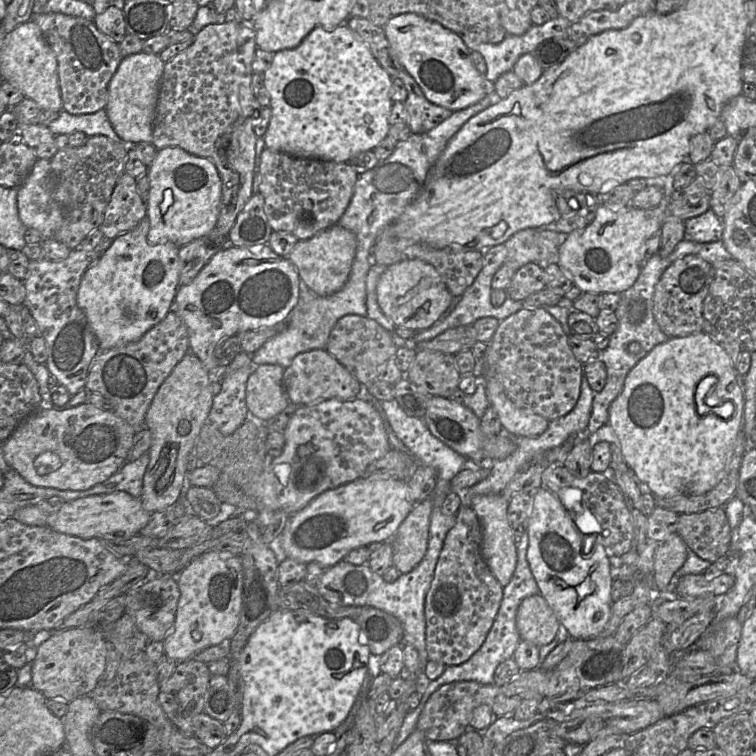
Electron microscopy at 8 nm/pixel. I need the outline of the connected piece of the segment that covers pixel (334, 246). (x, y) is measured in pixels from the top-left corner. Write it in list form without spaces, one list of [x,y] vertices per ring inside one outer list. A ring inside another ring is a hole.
[[[335,224],[308,240],[297,240],[288,259],[298,272],[300,281],[319,296],[330,296],[343,288],[348,280],[355,258],[357,239],[355,235]]]

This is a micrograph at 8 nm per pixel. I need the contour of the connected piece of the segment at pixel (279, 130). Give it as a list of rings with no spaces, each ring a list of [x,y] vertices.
[[[346,23],[332,31],[327,31],[323,27],[314,28],[296,48],[274,53],[271,66],[262,75],[264,86],[270,97],[271,109],[270,122],[263,137],[266,148],[300,158],[347,163],[355,155],[374,149],[387,137],[390,128],[388,118],[393,104],[390,99],[392,77],[380,66],[364,41]]]

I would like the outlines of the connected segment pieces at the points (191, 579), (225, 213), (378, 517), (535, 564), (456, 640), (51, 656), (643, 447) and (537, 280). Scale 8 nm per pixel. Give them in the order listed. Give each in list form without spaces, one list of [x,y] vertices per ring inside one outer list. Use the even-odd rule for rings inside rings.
[[[208,550],[193,559],[177,575],[180,597],[174,624],[163,640],[164,655],[175,662],[193,659],[201,650],[229,642],[238,627],[242,605],[241,557]]]
[[[220,19],[214,24],[205,26],[194,35],[189,47],[165,62],[155,109],[152,144],[157,150],[180,147],[192,155],[209,159],[215,165],[222,182],[221,206],[216,229],[225,236],[228,236],[237,215],[253,194],[257,138],[254,127],[262,108],[251,89],[254,73],[252,62],[256,49],[255,31],[244,21],[225,22]]]
[[[360,477],[322,493],[304,509],[290,516],[281,534],[281,546],[284,555],[298,562],[305,564],[316,562],[324,568],[329,568],[339,563],[351,550],[357,547],[367,546],[373,542],[391,541],[414,505],[406,480]]]
[[[540,487],[532,495],[530,516],[525,525],[528,531],[527,560],[540,595],[554,611],[560,624],[573,640],[599,636],[611,615],[610,549],[596,542],[587,555],[582,554],[584,534],[574,523],[574,515],[556,495]]]
[[[461,505],[456,513],[456,522],[448,531],[440,552],[434,577],[425,598],[426,651],[429,660],[446,666],[467,661],[483,644],[497,615],[503,586],[498,582],[481,554],[482,527],[471,506]]]
[[[84,627],[51,633],[37,648],[32,662],[32,687],[47,699],[66,703],[88,695],[105,670],[108,651],[106,639]]]
[[[704,331],[684,337],[670,337],[656,345],[627,374],[622,391],[609,407],[608,424],[619,439],[627,465],[637,481],[649,487],[652,495],[703,495],[712,490],[721,479],[734,442],[739,432],[743,431],[743,391],[736,379],[736,369],[722,345]],[[708,376],[716,377],[716,382],[701,402],[707,407],[715,407],[730,401],[734,405],[734,413],[729,419],[721,419],[714,414],[698,414],[695,389]]]
[[[528,263],[516,271],[506,293],[514,300],[523,301],[545,287],[545,270],[535,263]]]

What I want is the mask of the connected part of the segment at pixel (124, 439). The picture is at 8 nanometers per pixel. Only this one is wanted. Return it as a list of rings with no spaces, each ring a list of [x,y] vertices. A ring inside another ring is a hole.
[[[83,403],[73,408],[41,408],[23,420],[3,443],[5,461],[28,483],[59,490],[82,491],[106,481],[126,462],[135,430],[112,411]]]

